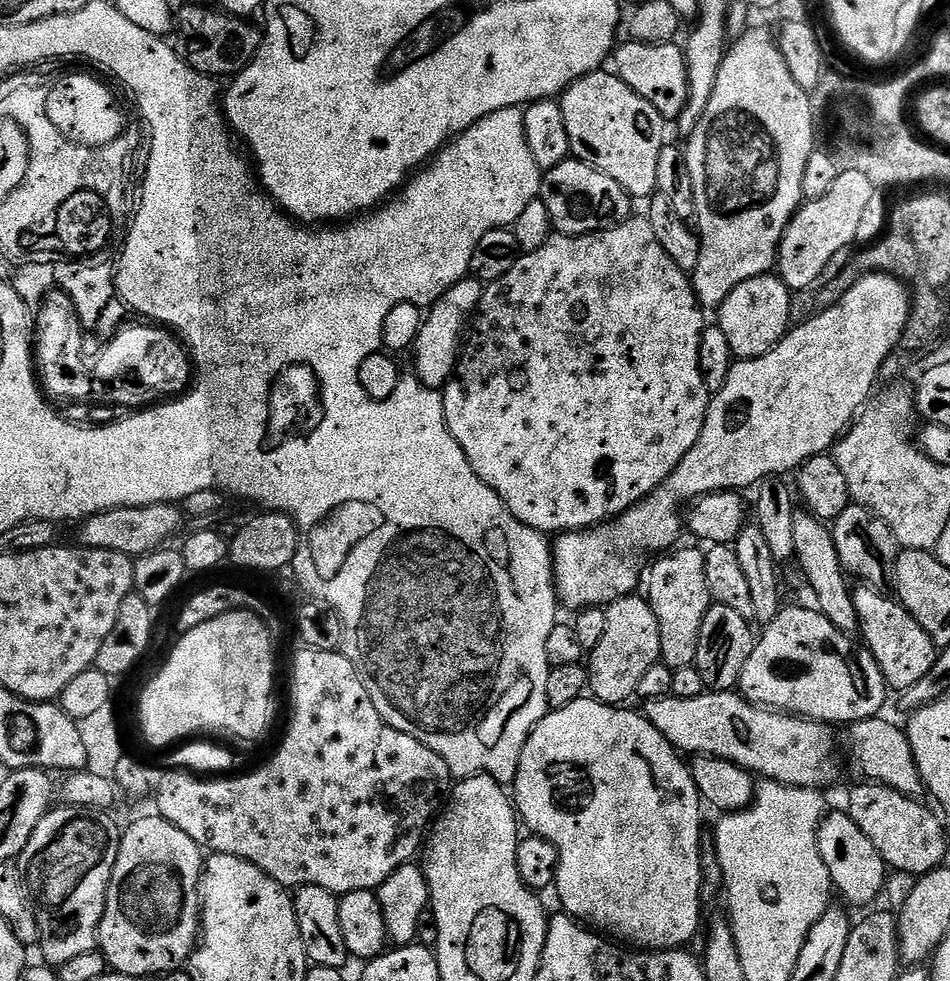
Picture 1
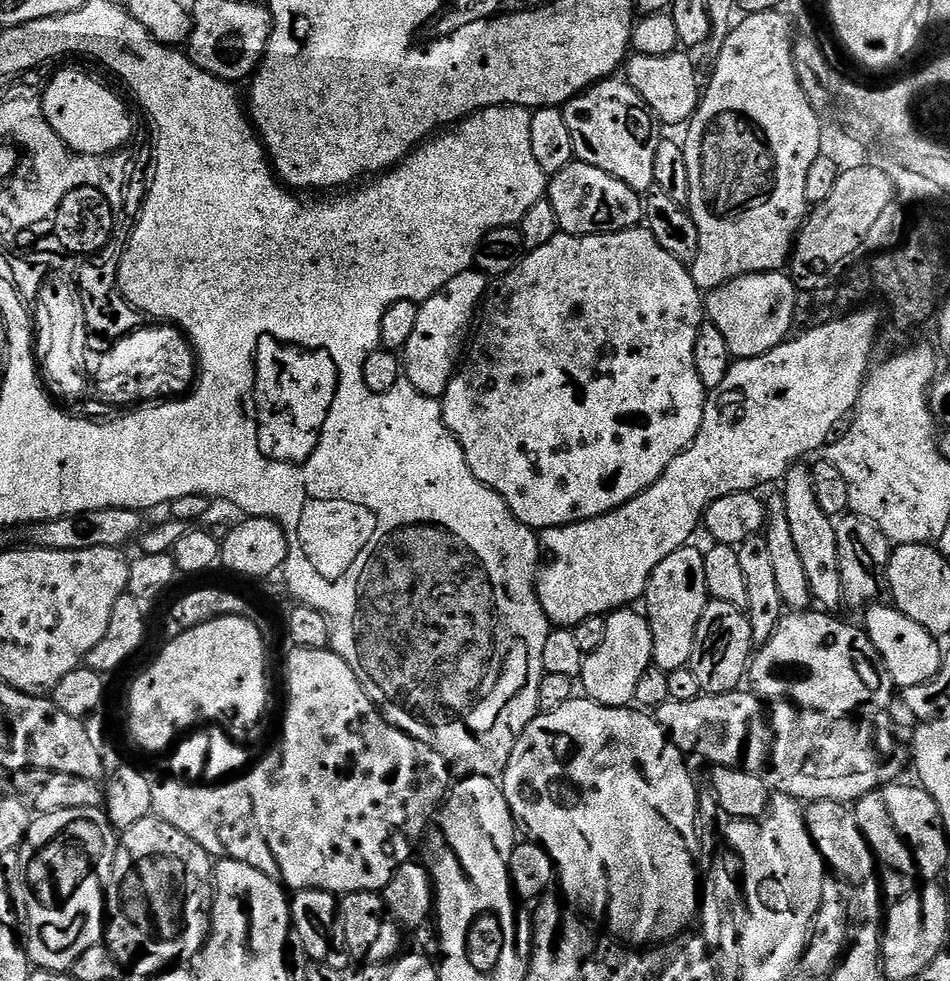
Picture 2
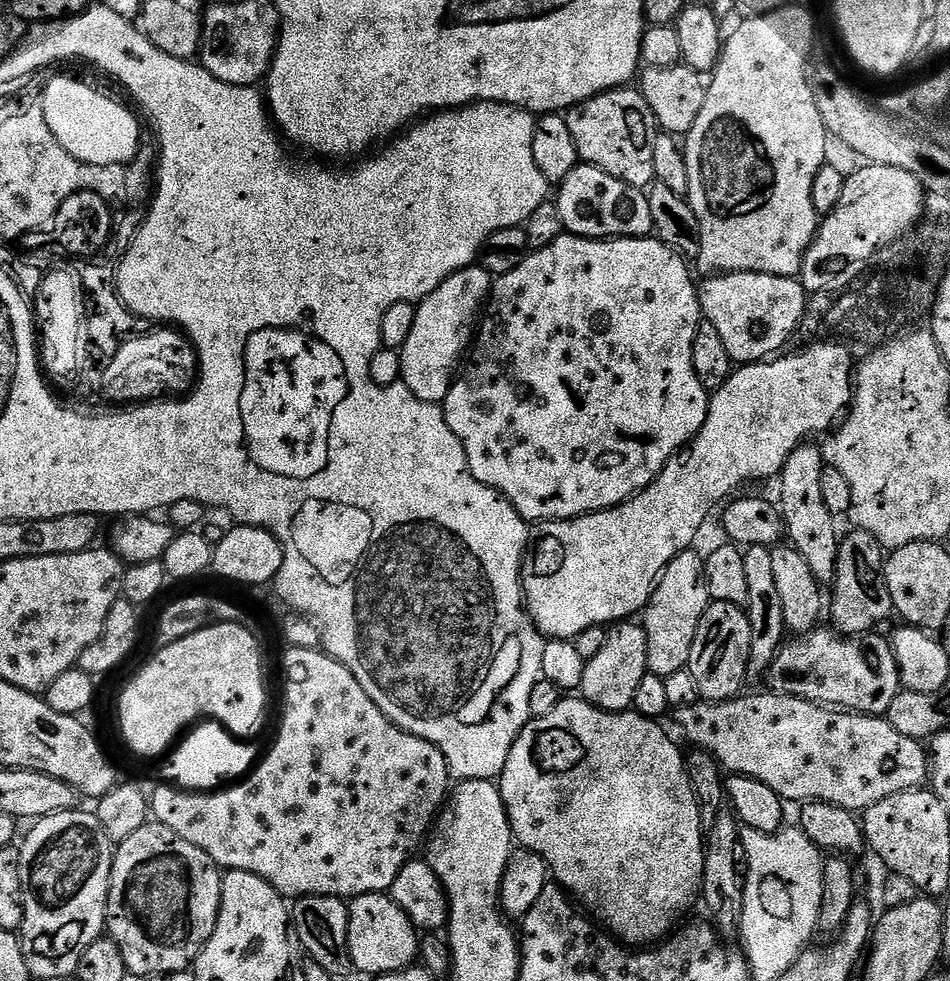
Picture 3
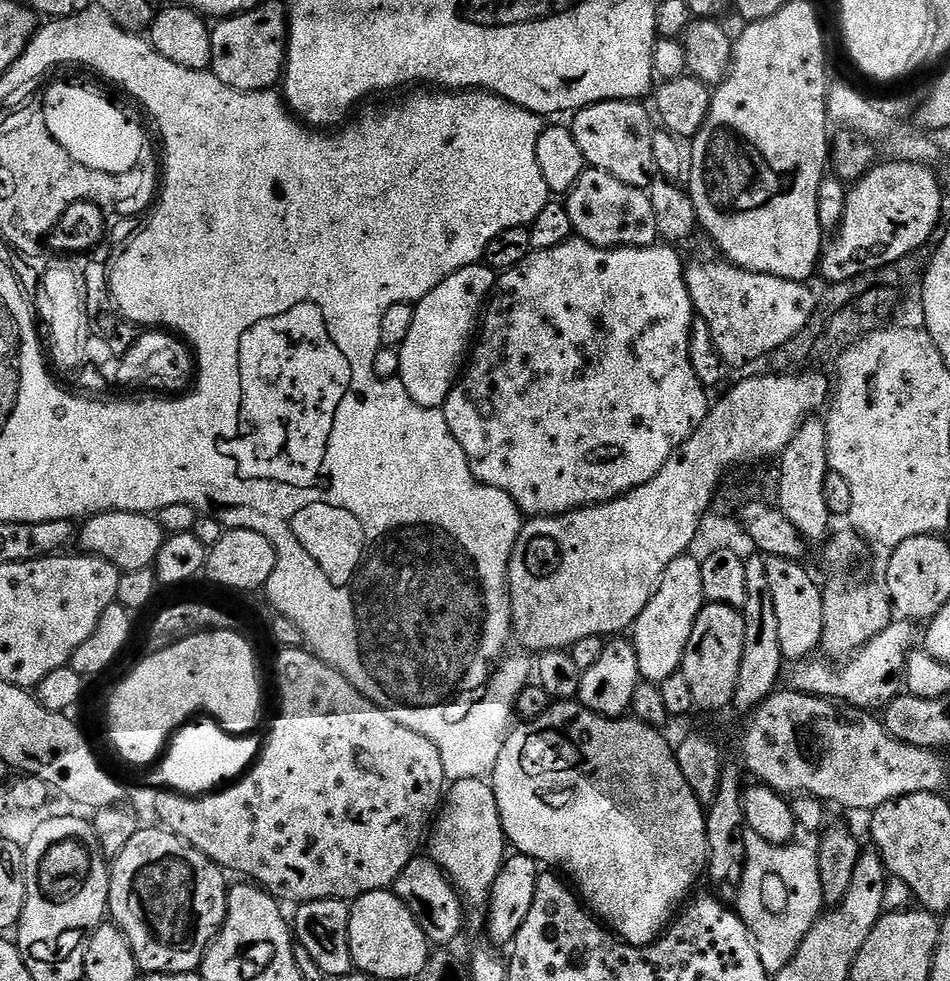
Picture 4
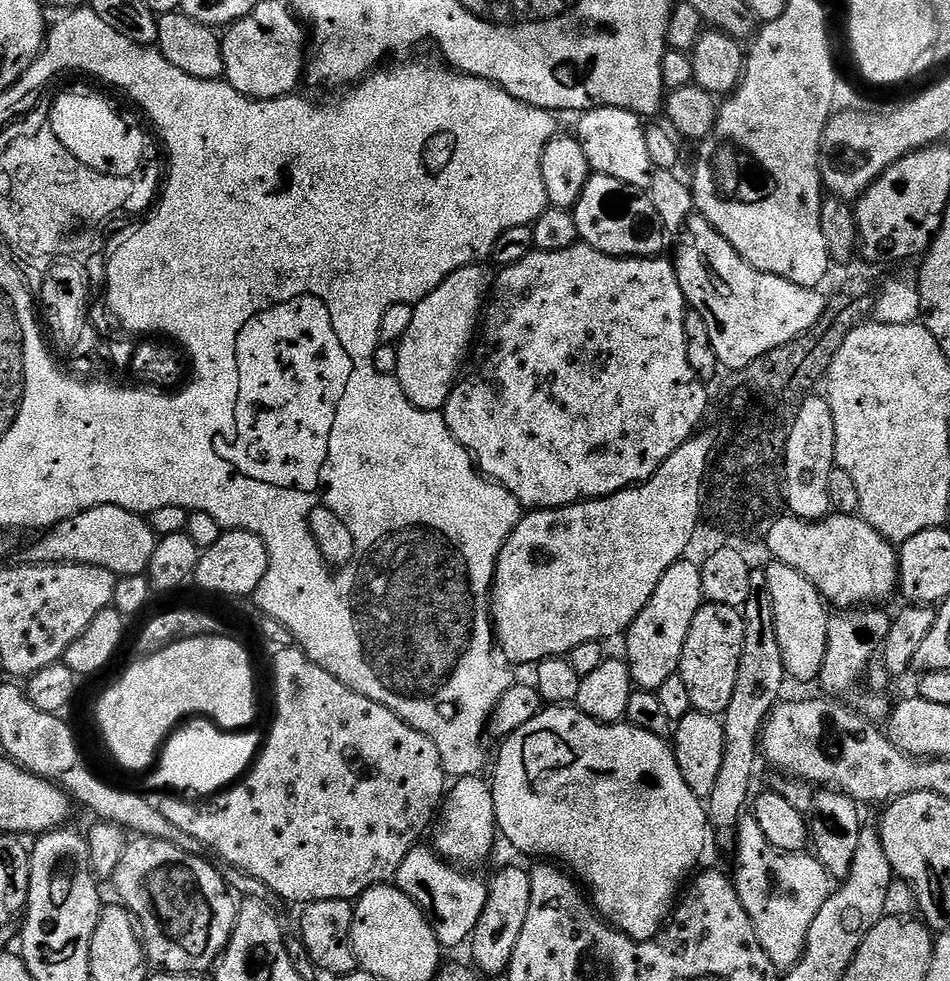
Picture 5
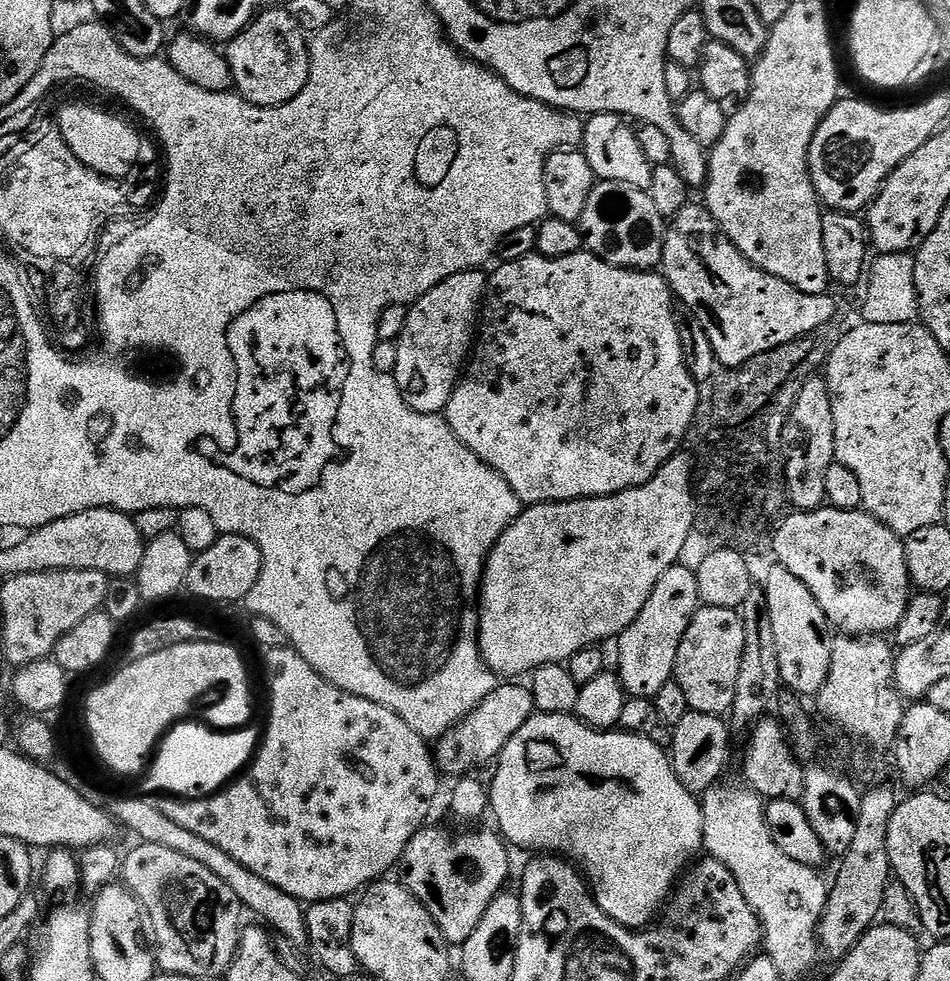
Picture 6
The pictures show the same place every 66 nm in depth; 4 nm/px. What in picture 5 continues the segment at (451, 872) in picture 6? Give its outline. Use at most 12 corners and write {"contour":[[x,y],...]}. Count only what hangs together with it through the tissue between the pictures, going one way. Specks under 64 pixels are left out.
{"contour":[[431,847],[406,854],[394,877],[441,949],[467,945],[489,881]]}

